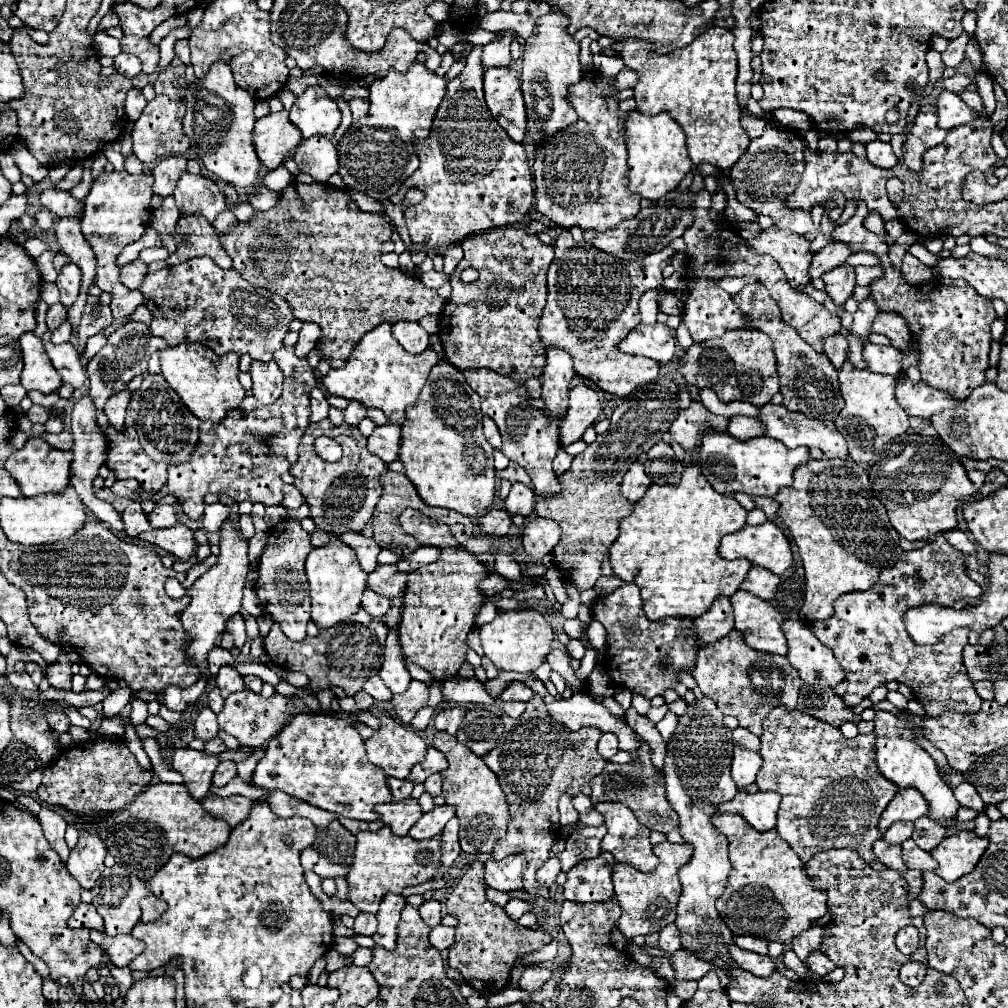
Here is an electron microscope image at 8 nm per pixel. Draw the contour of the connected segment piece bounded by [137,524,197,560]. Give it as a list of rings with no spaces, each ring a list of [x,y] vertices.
[[[177,524],[171,528],[163,528],[163,530],[141,532],[141,536],[137,536],[137,538],[167,550],[169,554],[175,554],[179,560],[187,560],[197,550],[193,530],[187,528],[185,524]]]

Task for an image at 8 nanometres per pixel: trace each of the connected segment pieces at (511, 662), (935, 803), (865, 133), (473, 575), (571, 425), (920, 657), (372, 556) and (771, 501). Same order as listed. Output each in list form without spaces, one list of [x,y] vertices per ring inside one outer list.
[[[533,608],[497,612],[495,620],[483,624],[479,632],[481,632],[481,646],[485,656],[489,656],[495,668],[499,670],[535,672],[545,662],[545,656],[553,646],[553,628],[543,618],[543,614]]]
[[[877,710],[873,722],[875,722],[873,734],[877,738],[875,762],[879,766],[879,772],[887,780],[895,782],[897,786],[915,786],[929,802],[929,814],[927,816],[935,822],[941,822],[943,826],[953,826],[951,820],[955,818],[955,812],[959,810],[959,802],[957,802],[953,790],[941,780],[935,760],[919,746],[919,742],[917,742],[919,730],[911,724],[911,714],[909,712],[891,714],[885,710]]]
[[[859,126],[859,128],[849,130],[849,132],[847,132],[847,138],[849,138],[851,142],[859,142],[859,144],[867,146],[867,142],[871,142],[871,140],[875,140],[875,138],[877,138],[877,132],[873,132],[871,128]]]
[[[407,508],[401,514],[401,526],[407,534],[417,538],[421,546],[435,546],[441,550],[437,562],[421,566],[409,574],[399,622],[399,640],[405,660],[423,666],[433,678],[441,680],[455,674],[465,660],[465,652],[469,648],[465,638],[473,630],[475,616],[485,602],[479,582],[487,578],[489,566],[479,562],[473,552],[459,548],[449,526],[433,522],[418,510]]]
[[[581,382],[575,388],[571,388],[569,412],[565,414],[565,420],[563,420],[561,432],[559,432],[561,444],[569,446],[575,440],[579,440],[583,436],[583,432],[597,420],[599,412],[601,412],[599,396],[591,386]]]
[[[945,532],[937,534],[937,540],[927,542],[919,550],[905,552],[903,560],[899,560],[893,568],[883,570],[879,580],[877,580],[877,584],[873,584],[869,590],[847,592],[847,594],[839,596],[835,600],[835,604],[833,604],[835,606],[835,614],[829,620],[821,620],[821,622],[813,622],[811,624],[813,634],[827,648],[833,650],[833,654],[837,656],[839,664],[845,670],[845,678],[847,678],[849,686],[847,686],[847,692],[843,694],[843,700],[845,700],[847,706],[851,706],[851,708],[857,706],[865,696],[871,694],[871,690],[875,686],[891,682],[891,680],[899,680],[899,682],[907,684],[913,690],[917,702],[925,708],[925,714],[929,714],[931,718],[941,716],[941,712],[945,712],[945,710],[957,710],[957,712],[967,712],[967,714],[973,714],[973,712],[981,710],[981,702],[983,700],[977,696],[975,686],[969,680],[969,676],[965,672],[965,666],[963,666],[963,660],[961,660],[961,652],[963,652],[963,648],[967,644],[969,628],[957,628],[957,630],[949,632],[947,636],[943,636],[943,640],[939,644],[919,646],[907,634],[907,630],[903,626],[903,618],[901,618],[905,608],[909,608],[913,604],[937,602],[941,606],[953,606],[957,600],[981,596],[983,588],[967,576],[965,560],[967,560],[967,554],[957,550],[957,548],[953,548],[947,542]]]
[[[345,532],[345,536],[339,536],[341,542],[345,542],[347,546],[351,546],[357,552],[359,564],[365,572],[375,570],[377,566],[377,554],[379,554],[379,546],[375,544],[373,538],[363,536],[361,532]]]
[[[753,498],[755,500],[755,504],[759,506],[759,508],[763,508],[763,512],[767,514],[767,518],[771,520],[775,514],[777,514],[777,510],[779,510],[779,504],[775,502],[775,498]]]

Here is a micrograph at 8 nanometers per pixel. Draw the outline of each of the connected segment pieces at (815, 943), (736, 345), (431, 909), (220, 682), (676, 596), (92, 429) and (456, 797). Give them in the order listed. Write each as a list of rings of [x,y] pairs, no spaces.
[[[827,924],[823,926],[815,926],[815,928],[809,928],[807,932],[801,932],[797,936],[797,940],[793,940],[793,952],[799,956],[801,962],[805,962],[809,958],[811,952],[815,950],[821,950],[821,944],[823,944],[823,936],[825,936],[825,928]]]
[[[749,328],[731,330],[721,338],[693,344],[681,358],[681,374],[685,376],[687,384],[697,388],[715,388],[719,400],[723,402],[745,400],[755,406],[763,406],[771,402],[771,398],[779,392],[773,342],[769,336],[765,336],[765,332]]]
[[[425,900],[419,906],[419,914],[425,920],[425,924],[433,928],[433,926],[437,926],[441,922],[441,904],[437,900]]]
[[[225,664],[225,666],[219,670],[219,674],[217,674],[215,682],[217,682],[217,686],[219,686],[219,690],[221,690],[221,696],[223,696],[223,698],[227,698],[231,692],[239,692],[239,690],[243,690],[243,688],[245,688],[243,678],[239,676],[237,668],[235,668],[235,666],[231,666],[231,664]]]
[[[687,464],[685,470],[683,470],[683,476],[681,476],[681,482],[679,484],[665,484],[665,486],[659,486],[659,484],[651,484],[649,490],[645,492],[645,496],[635,504],[633,512],[621,520],[621,534],[619,538],[609,546],[609,560],[611,560],[611,566],[613,566],[613,574],[619,576],[623,582],[637,582],[637,586],[641,588],[641,598],[643,598],[643,610],[647,614],[649,620],[661,620],[665,616],[687,616],[687,618],[697,618],[701,614],[705,614],[711,604],[715,602],[717,596],[725,594],[725,596],[731,596],[739,590],[741,586],[741,580],[747,576],[749,568],[753,564],[749,564],[749,560],[723,560],[719,556],[719,544],[721,544],[721,538],[723,534],[729,534],[733,530],[739,530],[741,526],[745,526],[745,518],[747,518],[747,510],[733,498],[733,494],[719,494],[713,490],[713,486],[707,484],[705,476],[701,476],[699,472],[699,464]]]
[[[85,392],[83,398],[73,406],[73,412],[71,412],[71,432],[73,432],[73,438],[75,438],[75,444],[73,444],[73,454],[75,454],[75,460],[73,460],[73,466],[71,466],[71,484],[75,486],[79,498],[83,500],[83,504],[91,510],[91,514],[105,526],[109,526],[113,532],[123,532],[123,520],[121,520],[121,514],[105,500],[101,500],[97,494],[95,494],[95,488],[93,488],[93,478],[97,476],[97,470],[99,466],[107,460],[107,440],[101,436],[99,428],[95,426],[95,408],[93,408],[93,402],[89,400],[89,394]]]
[[[437,732],[433,738],[433,746],[441,750],[449,762],[449,768],[441,772],[443,796],[447,804],[453,804],[457,808],[457,818],[461,822],[459,840],[461,840],[463,852],[469,852],[469,854],[493,852],[497,838],[505,836],[507,824],[511,820],[509,804],[505,800],[505,794],[501,792],[497,776],[493,774],[493,770],[487,768],[483,758],[479,758],[475,752],[469,752],[465,744],[461,744],[455,736],[449,736],[447,732]]]

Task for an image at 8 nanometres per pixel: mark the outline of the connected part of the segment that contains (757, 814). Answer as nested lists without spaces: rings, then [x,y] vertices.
[[[739,790],[733,800],[719,804],[719,812],[743,816],[755,830],[765,832],[775,828],[775,816],[781,796],[777,792],[745,792]]]

